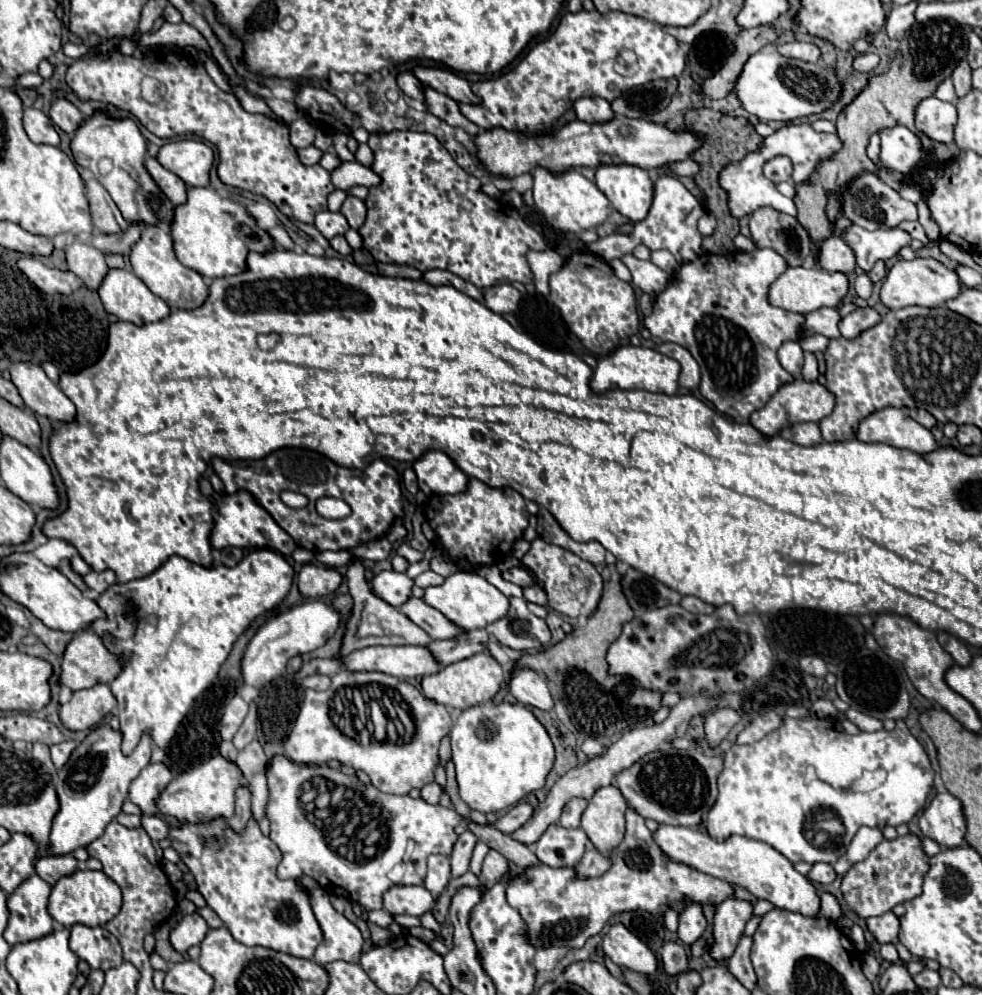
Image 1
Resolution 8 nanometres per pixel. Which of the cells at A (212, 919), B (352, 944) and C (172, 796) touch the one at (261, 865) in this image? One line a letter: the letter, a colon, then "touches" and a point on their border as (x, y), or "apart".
A: touches (216, 914)
B: touches (316, 920)
C: touches (203, 820)

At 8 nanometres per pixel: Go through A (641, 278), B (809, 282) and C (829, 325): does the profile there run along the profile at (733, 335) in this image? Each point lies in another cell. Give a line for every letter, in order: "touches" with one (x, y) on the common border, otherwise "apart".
A: touches (664, 289)
B: touches (777, 306)
C: touches (802, 326)

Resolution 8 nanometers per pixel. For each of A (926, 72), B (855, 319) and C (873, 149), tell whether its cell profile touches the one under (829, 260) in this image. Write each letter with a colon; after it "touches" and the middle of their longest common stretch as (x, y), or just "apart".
A: touches (823, 238)
B: apart
C: apart

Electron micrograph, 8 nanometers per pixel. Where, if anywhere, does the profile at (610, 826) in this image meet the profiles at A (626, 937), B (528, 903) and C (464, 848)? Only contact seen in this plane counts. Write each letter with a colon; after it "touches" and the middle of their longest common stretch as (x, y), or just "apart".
A: apart
B: touches (624, 831)
C: apart

